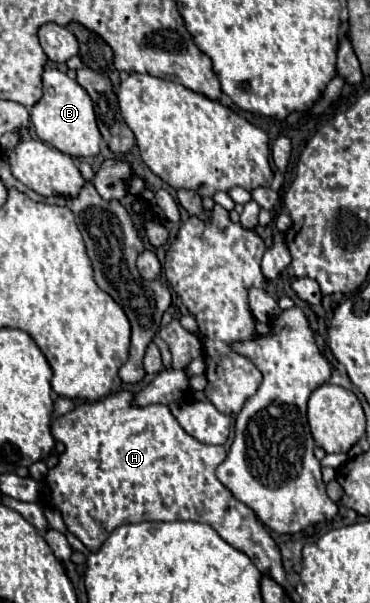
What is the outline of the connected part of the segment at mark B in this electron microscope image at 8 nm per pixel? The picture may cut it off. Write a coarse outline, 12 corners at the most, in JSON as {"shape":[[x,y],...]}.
{"shape":[[57,67],[43,73],[31,123],[71,157],[99,153],[87,91]]}

